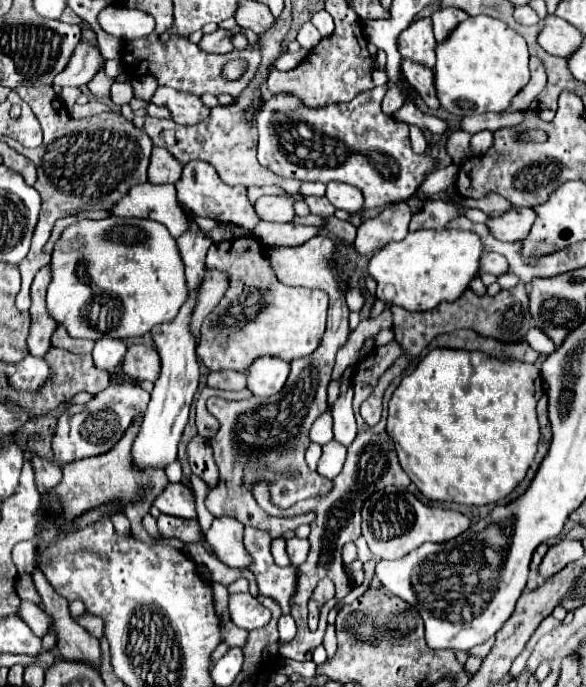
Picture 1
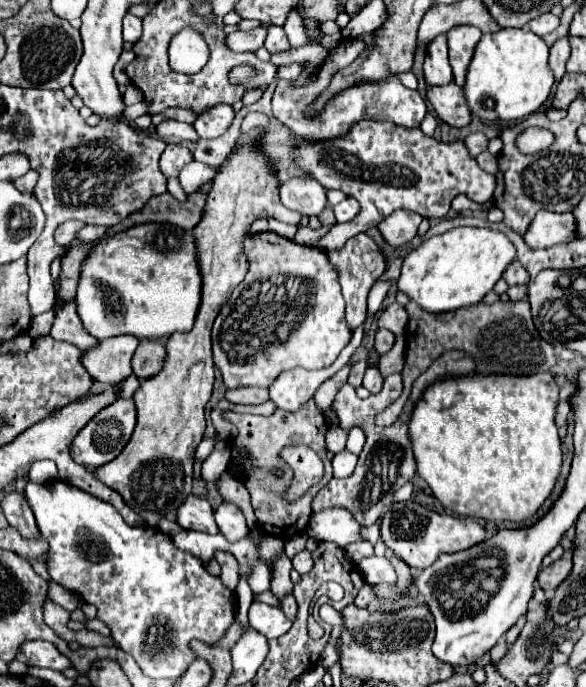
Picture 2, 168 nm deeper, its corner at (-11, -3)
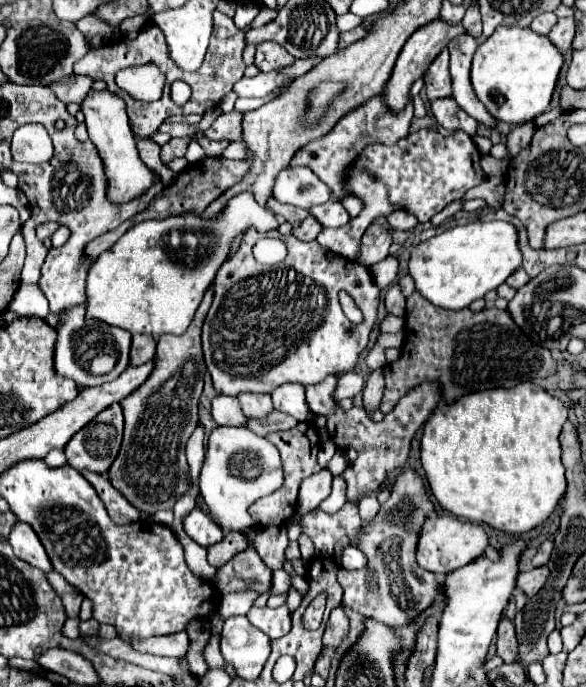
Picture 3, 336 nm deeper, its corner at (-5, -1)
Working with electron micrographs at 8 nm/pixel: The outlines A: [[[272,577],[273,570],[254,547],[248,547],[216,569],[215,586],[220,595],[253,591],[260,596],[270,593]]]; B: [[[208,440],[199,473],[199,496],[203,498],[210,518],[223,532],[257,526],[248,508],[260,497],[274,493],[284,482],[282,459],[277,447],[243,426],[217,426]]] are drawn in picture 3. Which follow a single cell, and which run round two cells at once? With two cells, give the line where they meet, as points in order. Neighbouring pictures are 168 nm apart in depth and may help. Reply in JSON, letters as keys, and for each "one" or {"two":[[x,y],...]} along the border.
{"A":"one","B":"one"}

